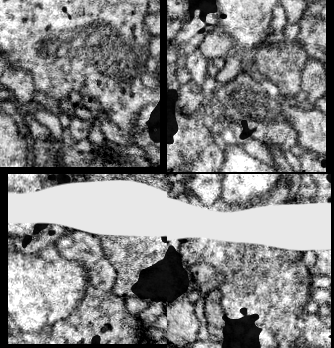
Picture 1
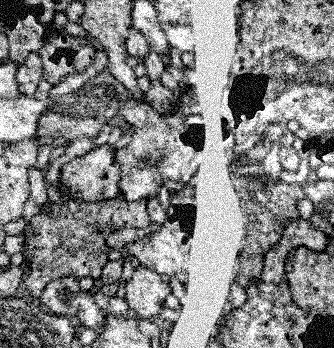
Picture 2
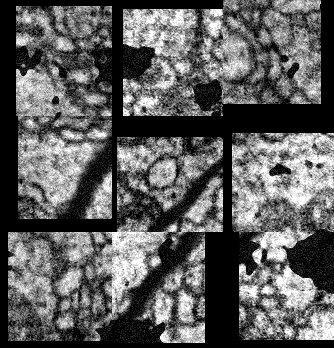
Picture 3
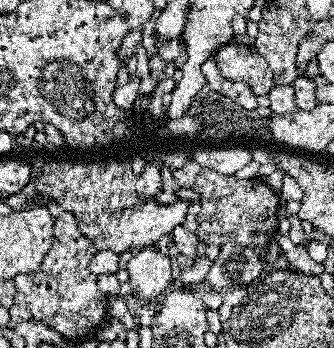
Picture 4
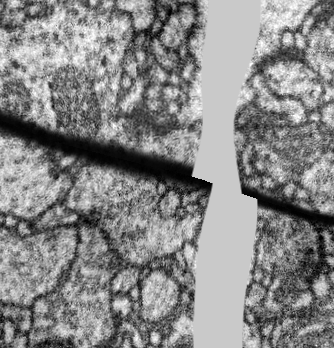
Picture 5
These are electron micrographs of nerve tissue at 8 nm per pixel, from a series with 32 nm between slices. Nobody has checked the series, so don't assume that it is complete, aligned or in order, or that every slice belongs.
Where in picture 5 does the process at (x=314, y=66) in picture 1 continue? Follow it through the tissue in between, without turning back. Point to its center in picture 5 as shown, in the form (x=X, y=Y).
(x=333, y=113)

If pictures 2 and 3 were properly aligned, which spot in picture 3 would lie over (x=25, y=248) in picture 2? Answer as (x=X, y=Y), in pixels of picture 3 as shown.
(x=198, y=30)

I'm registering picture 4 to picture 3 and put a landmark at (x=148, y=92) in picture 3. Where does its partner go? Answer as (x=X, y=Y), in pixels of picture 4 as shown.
(x=234, y=288)

